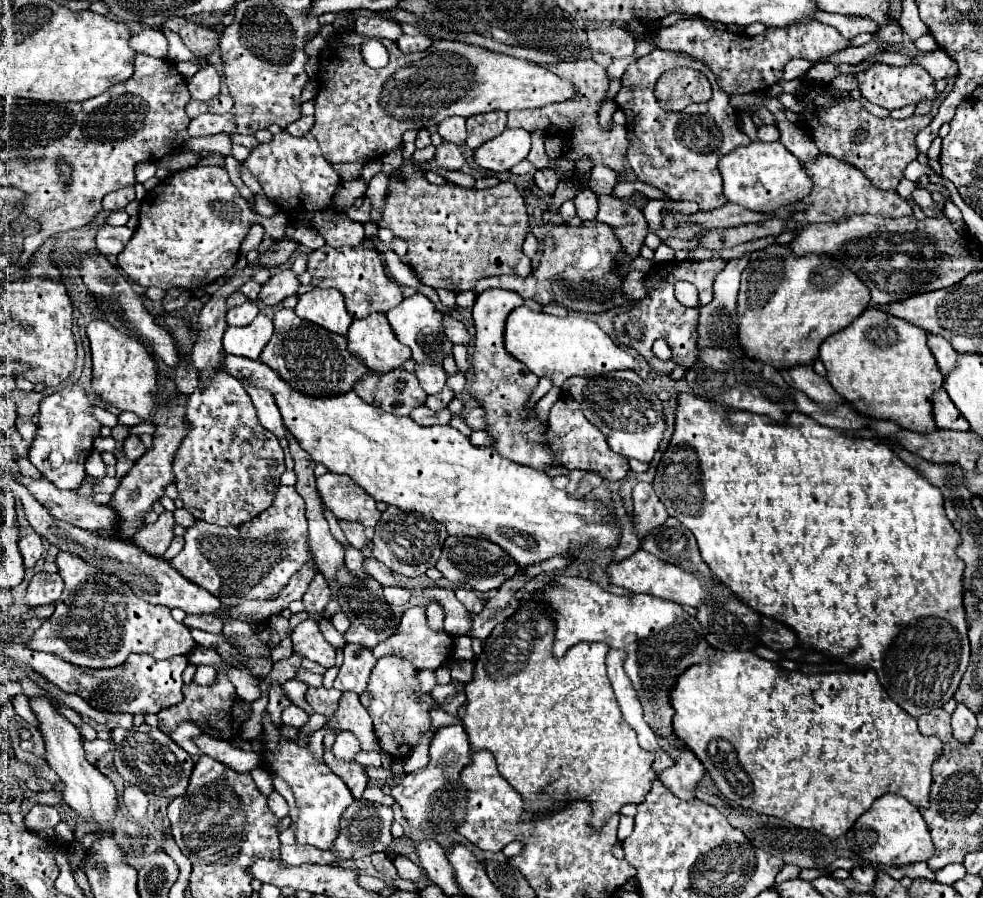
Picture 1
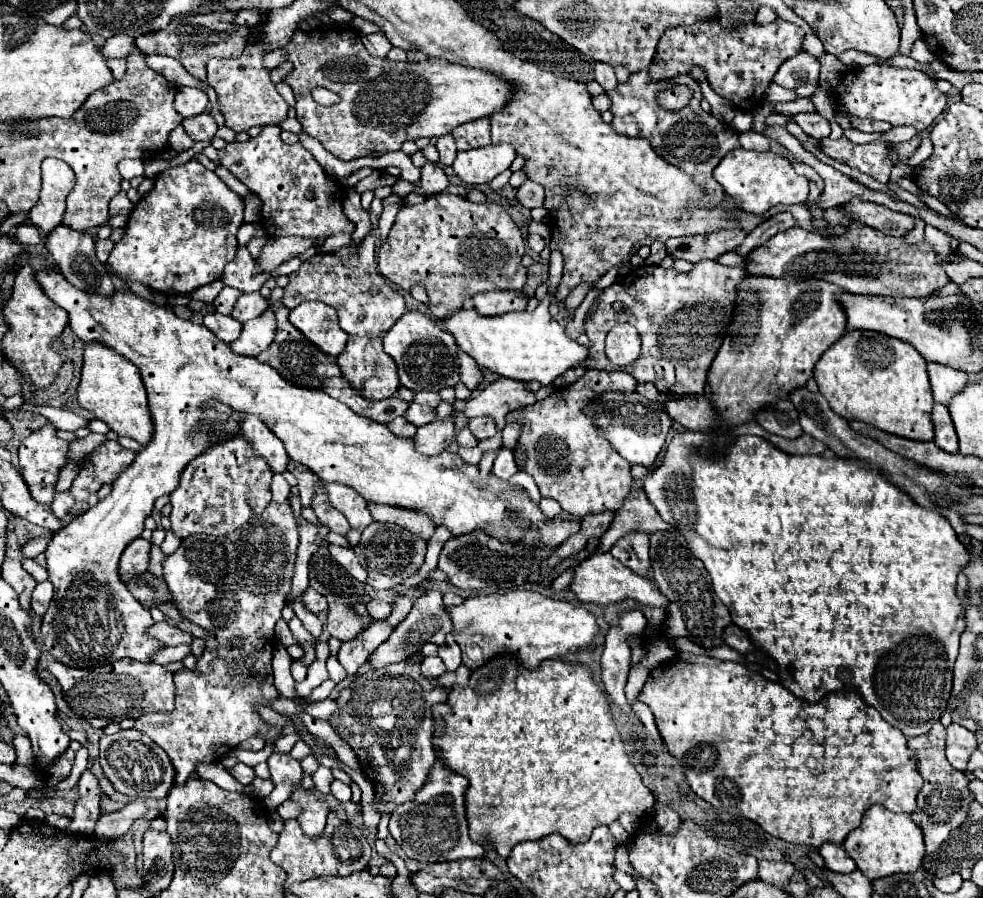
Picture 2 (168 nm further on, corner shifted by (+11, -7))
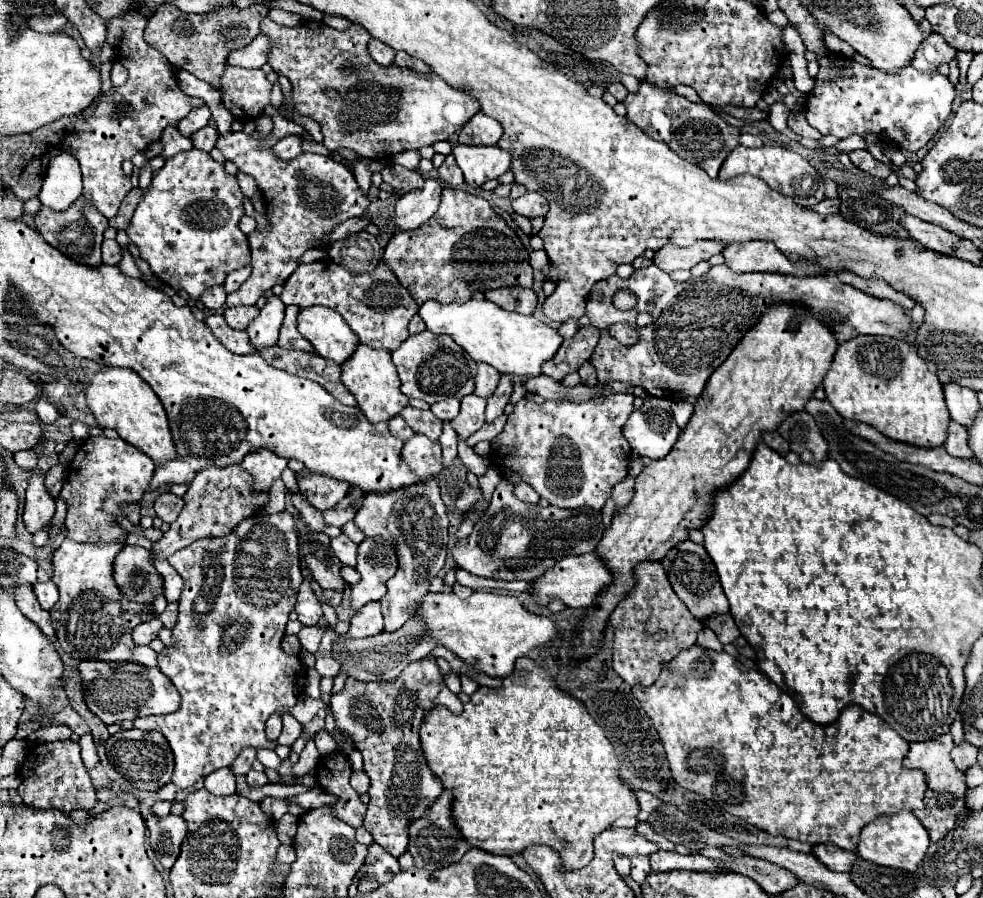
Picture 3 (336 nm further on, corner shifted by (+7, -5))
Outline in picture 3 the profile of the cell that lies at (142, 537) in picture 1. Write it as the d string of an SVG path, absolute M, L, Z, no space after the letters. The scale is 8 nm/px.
M123 546L113 562L113 580L131 602L149 604L163 592L163 578L151 564L151 554L139 546Z

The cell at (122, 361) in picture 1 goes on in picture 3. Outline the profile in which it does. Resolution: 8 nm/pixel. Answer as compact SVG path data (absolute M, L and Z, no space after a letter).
M103 368L89 384L87 406L101 428L113 428L125 442L143 450L155 464L175 460L177 452L163 404L139 374L129 368Z

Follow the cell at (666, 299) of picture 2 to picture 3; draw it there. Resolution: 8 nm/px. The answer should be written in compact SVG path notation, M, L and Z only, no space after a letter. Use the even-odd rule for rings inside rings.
M651 264L647 268L635 270L631 274L631 278L627 278L627 280L621 280L619 276L609 276L607 280L601 280L599 284L595 284L595 288L591 290L591 296L587 302L587 316L591 320L591 326L597 326L601 330L601 338L599 338L589 362L595 366L599 382L609 382L609 380L629 382L629 384L641 386L649 396L655 396L655 398L671 398L673 392L679 392L687 398L699 398L709 376L727 360L727 356L733 352L733 348L741 342L743 334L749 332L749 328L753 328L761 320L761 316L777 302L783 302L783 304L795 302L795 304L801 304L807 310L811 310L819 322L823 322L827 328L831 328L831 332L835 334L839 344L843 344L851 338L863 336L863 334L879 334L879 336L891 336L891 338L903 340L911 330L911 316L907 312L903 312L903 308L899 308L897 304L891 304L889 300L871 298L871 296L859 292L857 288L843 284L835 272L829 272L825 276L823 274L821 276L791 276L791 274L775 274L775 272L737 274L721 264L721 266L713 266L701 278L691 278L687 282L675 282L675 280L671 280L669 274L665 274L663 270L655 268L655 264ZM619 288L629 288L637 296L637 306L633 310L623 312L613 306L611 298ZM637 312L649 312L653 322L647 326L637 326L637 322L635 322ZM623 320L629 322L639 332L639 342L635 346L625 348L623 344L619 344L613 336L609 336L605 332L607 326L611 326L613 322L623 322Z

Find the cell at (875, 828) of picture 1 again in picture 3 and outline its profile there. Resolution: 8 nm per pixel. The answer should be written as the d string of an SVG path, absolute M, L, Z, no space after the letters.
M901 810L893 816L877 818L867 828L863 828L861 838L859 838L859 846L857 846L857 854L873 864L879 864L879 866L915 872L919 862L923 860L929 844L931 844L931 840L927 836L927 830L919 824L915 814L909 810Z

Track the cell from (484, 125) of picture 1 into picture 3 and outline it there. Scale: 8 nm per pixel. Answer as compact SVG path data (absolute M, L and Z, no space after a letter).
M477 112L457 134L459 144L483 144L483 146L495 146L499 142L503 134L501 124L491 118L485 116L481 112Z

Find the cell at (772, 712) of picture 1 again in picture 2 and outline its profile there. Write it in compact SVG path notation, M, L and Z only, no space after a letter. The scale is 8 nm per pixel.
M679 652L673 658L673 662L667 662L667 666L659 666L659 670L653 670L649 674L649 678L639 694L639 700L651 708L651 712L655 716L655 724L659 728L659 734L661 734L667 750L681 762L681 766L685 768L687 782L699 798L703 798L717 810L725 810L733 816L745 816L745 818L757 822L765 832L779 836L781 840L787 840L791 844L807 844L807 846L815 846L815 848L819 848L827 842L841 844L845 840L845 836L861 824L861 818L871 804L881 804L891 812L911 814L917 810L915 798L917 798L919 790L923 788L923 778L917 770L917 752L907 746L907 736L901 730L897 730L895 726L887 724L883 720L883 716L875 708L867 706L865 700L857 692L829 692L819 702L809 704L807 700L789 692L785 686L775 684L759 674L753 674L739 662L723 662L723 660L717 660L711 656L695 656L695 654Z

